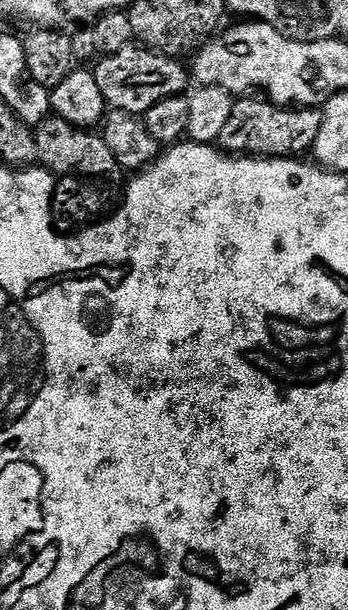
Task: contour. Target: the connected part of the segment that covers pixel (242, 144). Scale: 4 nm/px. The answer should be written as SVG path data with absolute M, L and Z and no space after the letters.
M242 97L235 102L217 146L227 155L239 157L302 157L313 148L321 124L318 107L279 107L262 97Z

